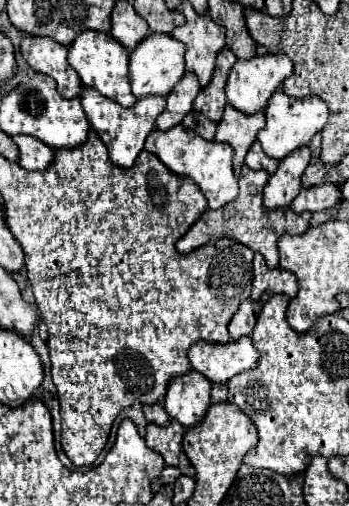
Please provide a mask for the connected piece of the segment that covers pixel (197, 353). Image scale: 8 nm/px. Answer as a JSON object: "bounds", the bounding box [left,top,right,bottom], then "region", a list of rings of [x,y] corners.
{"bounds":[189,336,257,384],"region":[[[241,336],[239,340],[227,344],[211,344],[199,340],[189,348],[189,360],[193,368],[205,374],[211,382],[219,384],[229,382],[229,378],[243,370],[255,368],[257,358],[257,348],[249,336]]]}

